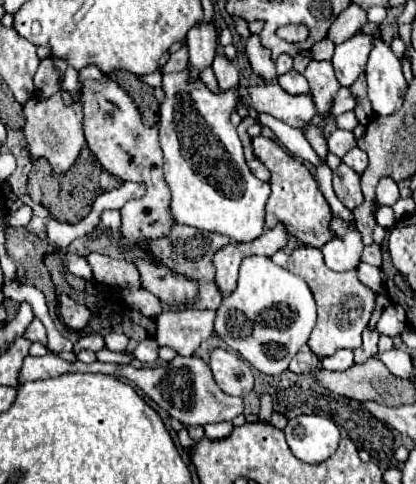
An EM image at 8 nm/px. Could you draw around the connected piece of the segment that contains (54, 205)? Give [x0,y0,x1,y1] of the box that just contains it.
[28,147,104,223]

